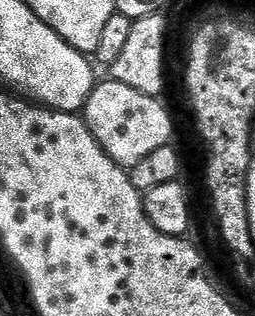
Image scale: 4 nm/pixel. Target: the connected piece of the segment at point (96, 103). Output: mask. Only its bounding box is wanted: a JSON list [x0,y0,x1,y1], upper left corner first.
[81,79,172,167]

